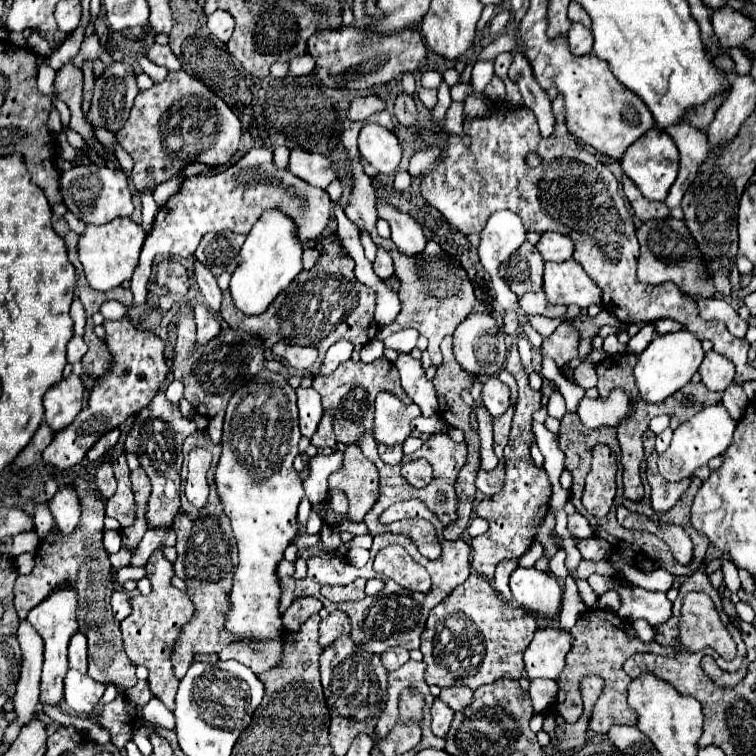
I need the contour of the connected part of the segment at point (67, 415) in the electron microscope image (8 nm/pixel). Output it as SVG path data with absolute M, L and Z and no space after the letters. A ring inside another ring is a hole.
M70 374L68 378L54 384L44 396L44 420L52 426L54 432L66 428L76 414L82 410L84 402L84 384L78 374Z

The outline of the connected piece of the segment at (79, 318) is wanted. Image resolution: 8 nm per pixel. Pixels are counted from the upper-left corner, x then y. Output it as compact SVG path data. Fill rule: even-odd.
M78 296L74 298L72 302L72 308L70 308L70 318L74 320L74 332L82 336L82 330L84 330L84 322L86 322L86 316L84 316L84 308L78 300Z

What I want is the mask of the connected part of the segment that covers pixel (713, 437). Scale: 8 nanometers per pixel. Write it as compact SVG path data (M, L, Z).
M722 404L708 406L700 414L696 414L692 420L680 424L674 430L672 442L664 454L658 458L658 472L668 480L668 482L678 482L684 478L692 478L694 470L708 466L708 460L714 456L724 454L728 446L732 444L732 434L736 430L736 422L728 416L726 408Z

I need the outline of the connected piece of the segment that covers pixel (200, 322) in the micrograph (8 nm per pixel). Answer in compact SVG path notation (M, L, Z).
M194 304L194 314L196 314L196 326L198 326L198 332L196 332L198 344L212 340L220 332L220 322L216 314L210 312L206 304Z

